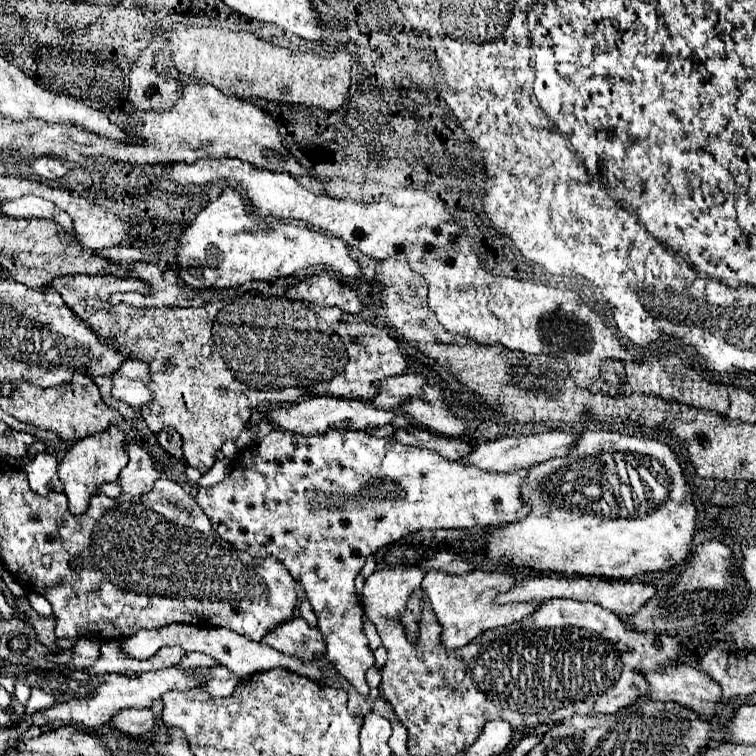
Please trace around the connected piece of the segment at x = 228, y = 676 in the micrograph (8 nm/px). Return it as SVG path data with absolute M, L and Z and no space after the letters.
M226 666L210 668L210 684L206 684L206 692L214 698L224 698L234 692L234 688L240 684L240 678L228 670Z

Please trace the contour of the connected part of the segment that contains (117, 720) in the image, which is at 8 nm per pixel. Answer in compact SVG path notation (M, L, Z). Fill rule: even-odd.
M146 708L146 710L126 710L126 712L118 712L118 716L114 716L114 728L118 728L124 734L130 736L142 736L146 732L150 732L154 728L154 724L158 724L156 714Z

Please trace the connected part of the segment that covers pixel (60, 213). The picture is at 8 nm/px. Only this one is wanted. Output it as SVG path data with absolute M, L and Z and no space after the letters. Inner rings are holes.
M22 196L18 200L12 200L12 202L2 204L2 212L6 216L12 216L12 218L53 220L64 228L59 234L61 241L69 242L72 239L73 224L70 216L64 210L60 210L60 208L56 208L51 202L44 200L44 198L38 198L38 196Z

